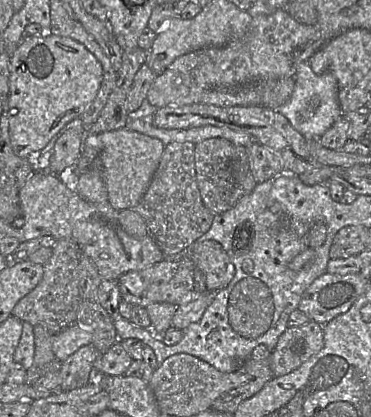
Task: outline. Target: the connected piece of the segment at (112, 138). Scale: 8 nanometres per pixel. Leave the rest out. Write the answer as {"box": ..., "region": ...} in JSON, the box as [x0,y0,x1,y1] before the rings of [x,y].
{"box":[98,128,165,211],"region":[[[126,128],[100,134],[98,168],[108,202],[117,211],[134,209],[147,192],[163,156],[165,145],[158,139]]]}

